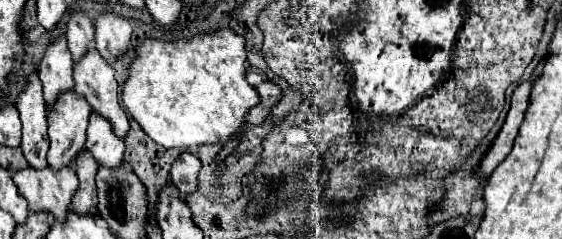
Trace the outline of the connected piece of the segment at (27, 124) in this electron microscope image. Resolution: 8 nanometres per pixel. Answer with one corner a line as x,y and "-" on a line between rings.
31,73
27,77
27,83
17,97
17,109
23,123
21,137
23,155
29,165
41,169
47,165
45,155
49,149
49,141
47,141
47,109
37,73

